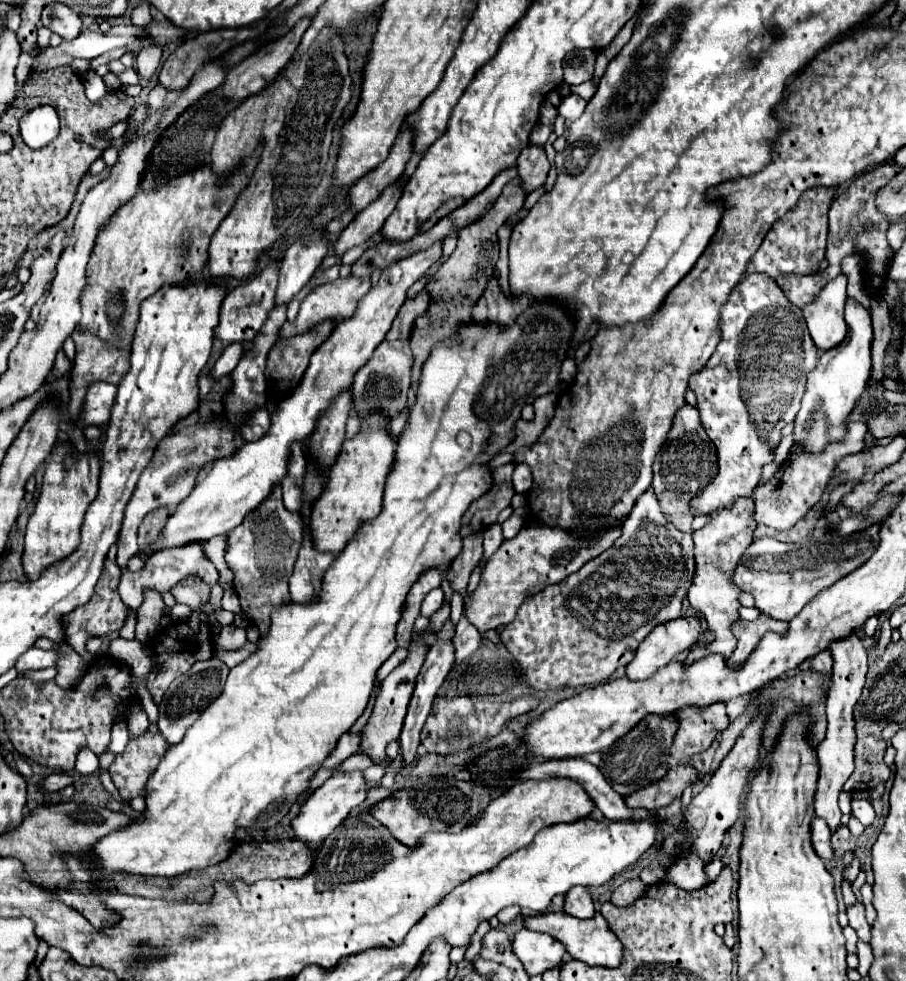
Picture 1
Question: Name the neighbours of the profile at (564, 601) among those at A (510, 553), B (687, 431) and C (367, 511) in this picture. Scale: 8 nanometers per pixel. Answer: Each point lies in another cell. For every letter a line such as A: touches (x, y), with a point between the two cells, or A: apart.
A: touches (563, 578)
B: touches (658, 502)
C: apart

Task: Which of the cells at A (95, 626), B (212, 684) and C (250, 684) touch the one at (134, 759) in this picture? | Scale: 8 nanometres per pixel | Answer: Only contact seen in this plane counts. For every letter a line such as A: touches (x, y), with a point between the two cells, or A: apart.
A: apart
B: touches (165, 738)
C: touches (154, 771)

